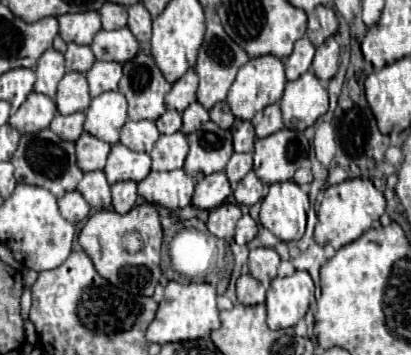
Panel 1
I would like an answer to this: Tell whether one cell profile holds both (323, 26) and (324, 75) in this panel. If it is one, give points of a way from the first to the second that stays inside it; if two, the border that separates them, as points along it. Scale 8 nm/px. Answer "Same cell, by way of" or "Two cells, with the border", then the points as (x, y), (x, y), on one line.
Two cells, with the border (318, 47), (324, 44), (324, 42), (326, 42), (326, 40), (329, 37), (336, 36)

